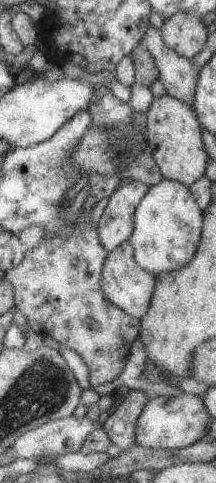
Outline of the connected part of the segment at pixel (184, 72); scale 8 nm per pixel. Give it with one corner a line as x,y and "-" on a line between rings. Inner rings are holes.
149,24
140,39
143,49
153,58
158,79
164,85
167,95
191,105
198,78
198,69
191,60
177,55
162,40
160,30

